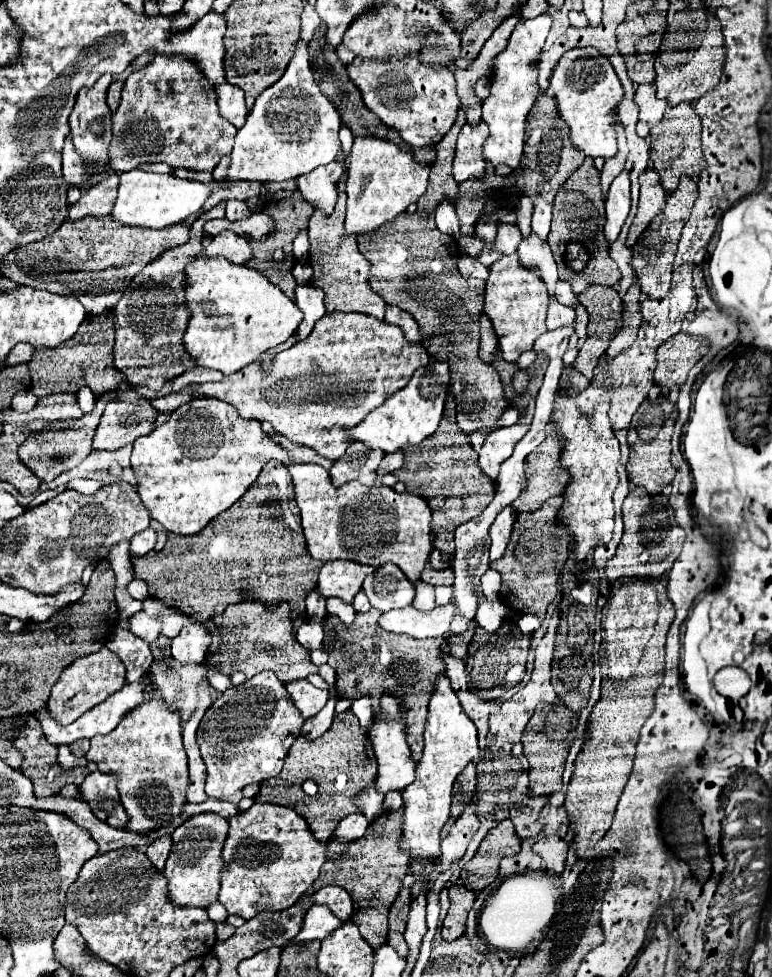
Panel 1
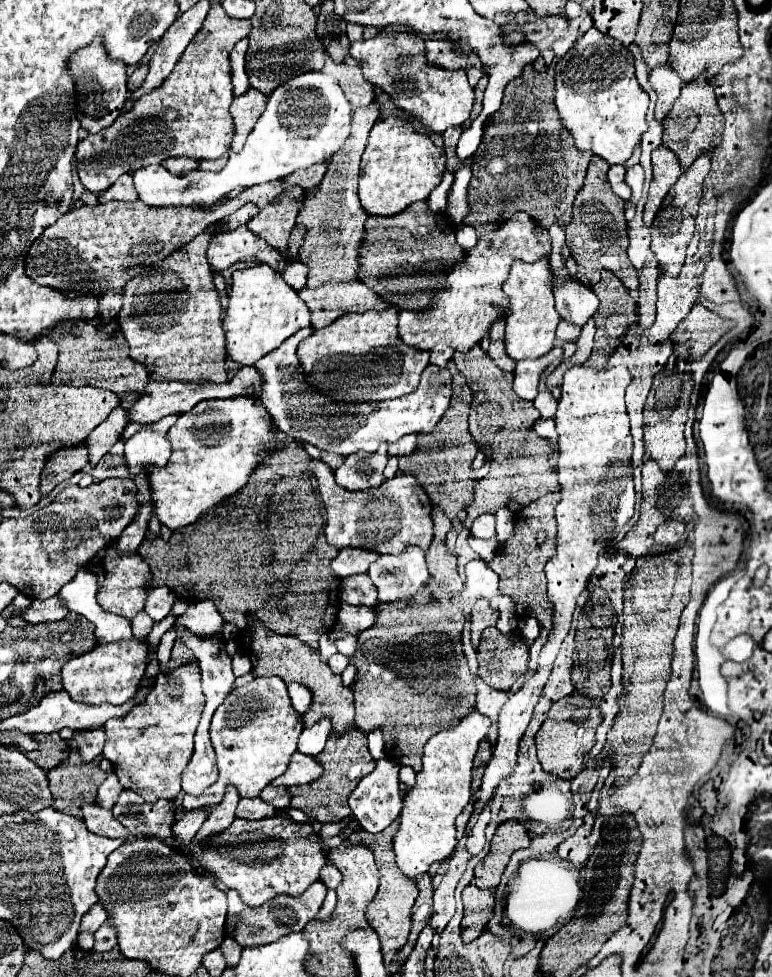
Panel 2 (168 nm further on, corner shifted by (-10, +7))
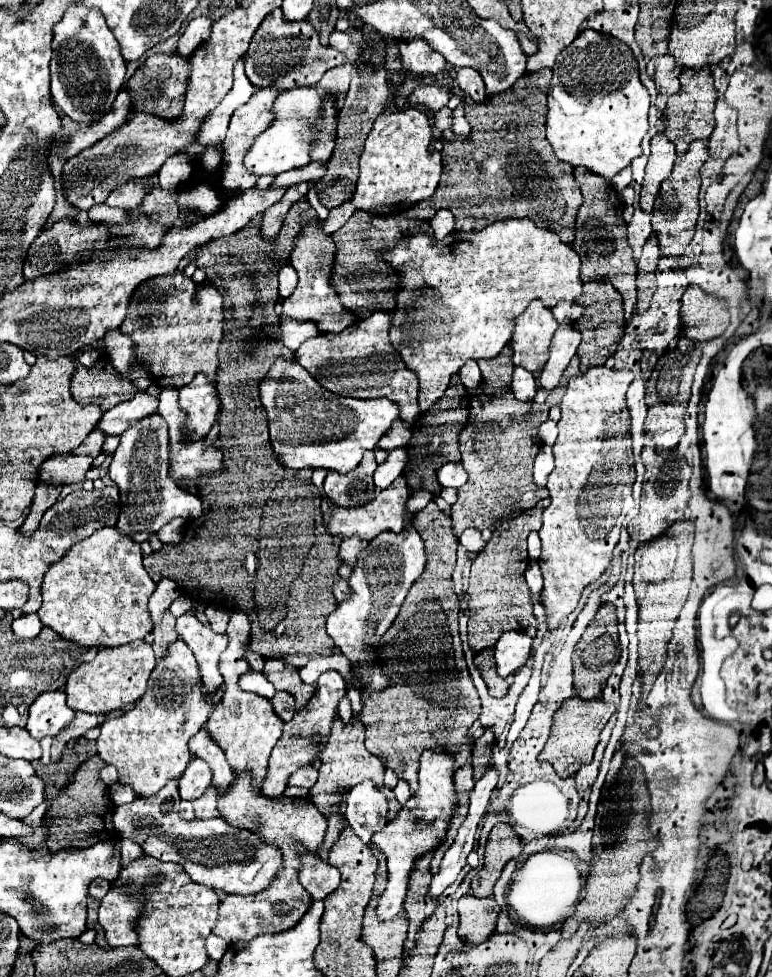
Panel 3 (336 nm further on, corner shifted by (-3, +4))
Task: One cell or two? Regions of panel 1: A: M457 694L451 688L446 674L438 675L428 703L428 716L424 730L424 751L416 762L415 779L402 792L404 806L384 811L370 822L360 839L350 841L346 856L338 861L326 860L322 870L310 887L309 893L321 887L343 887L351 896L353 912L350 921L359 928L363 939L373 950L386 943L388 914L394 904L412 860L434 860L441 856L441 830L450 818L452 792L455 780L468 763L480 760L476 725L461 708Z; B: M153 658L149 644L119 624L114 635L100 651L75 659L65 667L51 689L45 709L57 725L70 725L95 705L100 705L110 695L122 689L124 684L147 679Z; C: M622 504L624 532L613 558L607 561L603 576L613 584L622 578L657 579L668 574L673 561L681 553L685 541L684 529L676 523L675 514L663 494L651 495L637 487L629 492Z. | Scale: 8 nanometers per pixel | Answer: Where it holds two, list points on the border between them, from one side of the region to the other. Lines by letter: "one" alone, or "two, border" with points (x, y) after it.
A: two, border (404, 806), (399, 846), (407, 852), (411, 860)
B: two, border (105, 646), (124, 665), (125, 680), (127, 682)
C: one

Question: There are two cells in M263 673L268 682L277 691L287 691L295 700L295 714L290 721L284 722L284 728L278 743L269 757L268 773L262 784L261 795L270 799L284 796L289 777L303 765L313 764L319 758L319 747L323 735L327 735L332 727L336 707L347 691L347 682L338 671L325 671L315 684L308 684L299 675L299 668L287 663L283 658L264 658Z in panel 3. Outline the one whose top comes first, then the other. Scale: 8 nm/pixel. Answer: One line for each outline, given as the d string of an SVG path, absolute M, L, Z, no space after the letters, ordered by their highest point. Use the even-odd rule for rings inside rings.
M264 658L263 673L268 682L277 691L287 691L295 700L295 712L300 711L310 702L315 684L308 684L299 675L299 668L287 663L283 658Z
M325 671L315 683L316 690L310 702L302 710L295 712L290 721L284 722L284 728L278 743L269 757L268 773L262 784L261 795L270 799L284 796L289 777L303 765L313 764L319 758L319 747L323 742L323 735L327 735L332 727L336 707L347 691L347 682L338 671Z

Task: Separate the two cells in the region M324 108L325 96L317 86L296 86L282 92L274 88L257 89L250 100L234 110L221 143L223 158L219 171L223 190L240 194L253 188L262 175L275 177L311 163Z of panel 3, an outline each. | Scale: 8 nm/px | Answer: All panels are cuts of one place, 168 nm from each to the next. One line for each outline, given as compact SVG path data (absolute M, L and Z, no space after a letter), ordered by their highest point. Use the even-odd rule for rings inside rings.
M296 86L283 90L271 107L271 122L247 148L243 156L244 168L257 178L262 175L275 177L311 163L311 154L317 148L317 138L321 132L324 108L325 96L317 86Z
M274 88L257 89L250 100L240 105L234 110L234 114L231 115L229 127L223 143L221 143L221 149L223 152L223 158L221 167L221 180L220 186L227 193L240 194L247 191L257 183L257 177L250 174L243 166L243 156L247 153L247 148L251 147L255 136L260 135L264 128L271 122L271 107L274 103L280 90L274 90Z

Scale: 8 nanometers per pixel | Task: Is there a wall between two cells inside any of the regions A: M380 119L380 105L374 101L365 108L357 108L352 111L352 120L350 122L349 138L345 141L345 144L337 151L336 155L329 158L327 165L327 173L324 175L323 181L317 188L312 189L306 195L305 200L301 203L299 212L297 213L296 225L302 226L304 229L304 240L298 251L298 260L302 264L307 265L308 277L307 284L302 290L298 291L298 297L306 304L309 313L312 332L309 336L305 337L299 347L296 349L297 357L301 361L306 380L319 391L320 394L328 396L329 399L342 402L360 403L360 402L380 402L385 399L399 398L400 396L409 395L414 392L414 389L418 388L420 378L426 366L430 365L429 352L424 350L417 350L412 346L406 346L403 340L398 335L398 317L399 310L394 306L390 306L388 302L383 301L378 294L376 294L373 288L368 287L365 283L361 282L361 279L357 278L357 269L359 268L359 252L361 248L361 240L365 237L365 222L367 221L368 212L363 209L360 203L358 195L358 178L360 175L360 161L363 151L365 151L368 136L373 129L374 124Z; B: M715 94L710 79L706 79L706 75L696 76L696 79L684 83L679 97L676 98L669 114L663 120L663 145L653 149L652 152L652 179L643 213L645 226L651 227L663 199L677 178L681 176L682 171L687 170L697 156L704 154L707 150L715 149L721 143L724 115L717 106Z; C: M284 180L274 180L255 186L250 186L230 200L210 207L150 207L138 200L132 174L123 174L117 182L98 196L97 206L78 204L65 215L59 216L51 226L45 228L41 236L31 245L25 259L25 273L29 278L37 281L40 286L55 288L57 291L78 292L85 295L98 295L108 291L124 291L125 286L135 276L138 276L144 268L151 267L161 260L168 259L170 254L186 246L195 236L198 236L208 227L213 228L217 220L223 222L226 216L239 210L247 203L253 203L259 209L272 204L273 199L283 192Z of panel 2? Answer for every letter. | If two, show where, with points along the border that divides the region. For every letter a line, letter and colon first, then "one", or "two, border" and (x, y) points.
A: two, border (390, 307), (348, 313), (323, 327), (312, 329)
B: two, border (663, 145), (677, 158), (677, 164), (682, 170)
C: two, border (137, 199), (132, 201), (110, 200), (100, 203)

